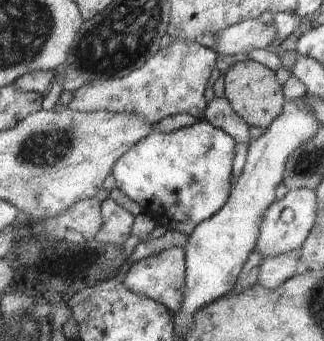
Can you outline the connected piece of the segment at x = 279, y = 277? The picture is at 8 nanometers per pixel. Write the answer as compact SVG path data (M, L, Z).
M296 249L294 253L282 253L266 258L260 267L259 284L266 289L276 289L298 275L300 251L301 249Z

